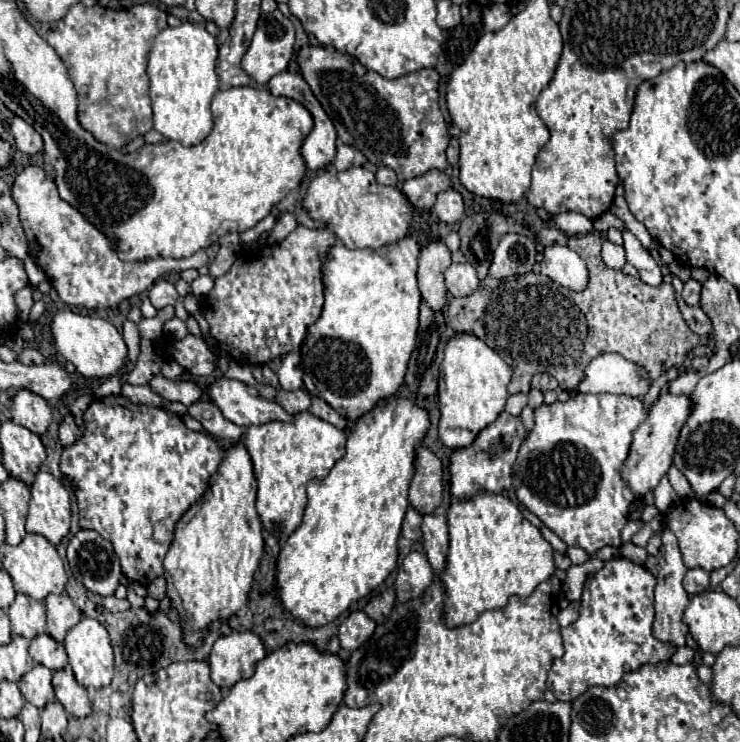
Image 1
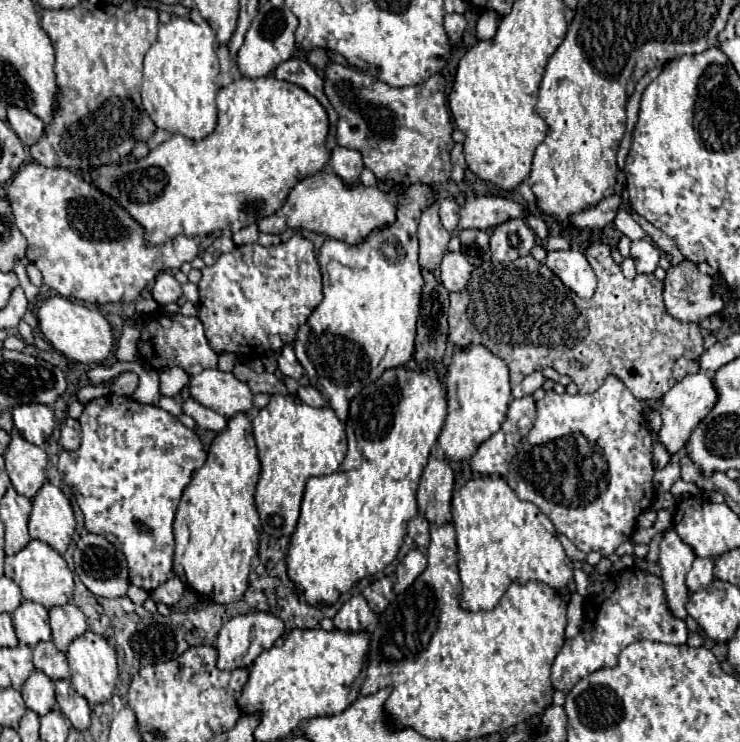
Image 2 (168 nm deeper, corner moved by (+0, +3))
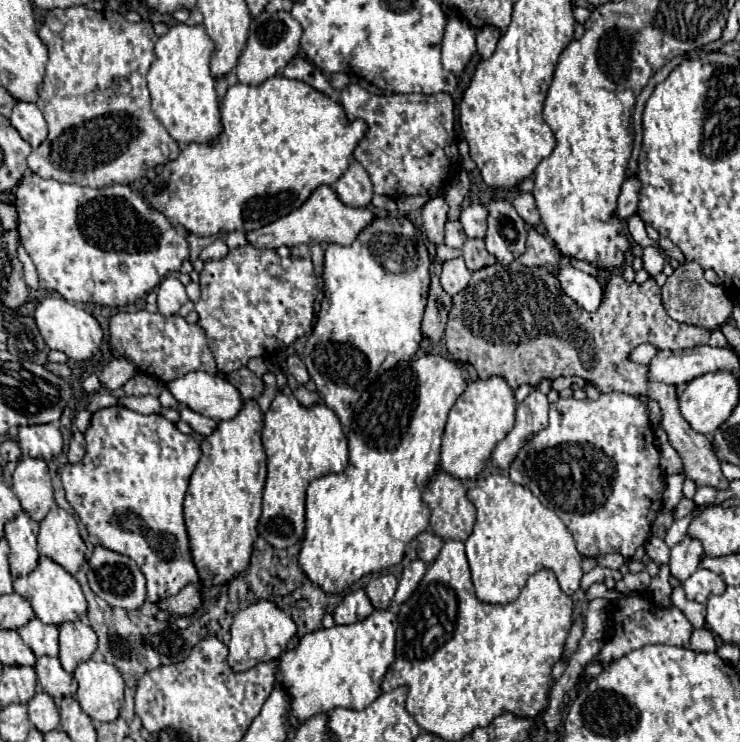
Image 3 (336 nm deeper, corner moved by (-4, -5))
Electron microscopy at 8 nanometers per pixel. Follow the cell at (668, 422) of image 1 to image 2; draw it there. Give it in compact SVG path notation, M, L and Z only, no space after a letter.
M692 374L684 380L676 382L660 400L658 412L662 416L662 426L658 432L658 442L668 450L668 454L676 454L688 440L690 432L696 428L696 424L714 408L716 404L716 390L712 386L712 380L706 374Z

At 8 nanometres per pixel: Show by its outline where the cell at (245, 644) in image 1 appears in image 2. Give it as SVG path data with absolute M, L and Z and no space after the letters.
M254 612L254 614L240 614L234 616L232 620L228 620L220 632L218 632L218 640L216 640L216 650L218 650L218 668L220 670L236 670L236 668L248 668L254 658L272 648L272 644L276 642L276 638L280 638L284 632L284 624L282 620L278 620L272 614L266 612Z

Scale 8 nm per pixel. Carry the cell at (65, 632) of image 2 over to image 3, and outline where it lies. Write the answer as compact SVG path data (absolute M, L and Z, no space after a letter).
M82 620L66 622L60 626L60 664L72 674L76 666L84 660L90 660L98 646L96 632Z

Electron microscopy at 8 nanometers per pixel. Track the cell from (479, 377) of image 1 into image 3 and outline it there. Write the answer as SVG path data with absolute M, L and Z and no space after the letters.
M494 376L488 380L470 382L448 414L442 436L440 468L458 480L476 480L476 476L488 466L494 446L512 430L514 410L514 392L508 388L504 378Z

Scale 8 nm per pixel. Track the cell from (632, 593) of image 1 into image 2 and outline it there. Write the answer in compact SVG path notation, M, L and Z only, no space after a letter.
M628 568L618 576L608 578L602 592L596 594L596 608L588 608L586 620L576 638L568 638L554 658L552 684L568 694L574 684L600 668L614 668L622 648L636 640L652 640L662 644L686 644L688 630L684 620L674 618L664 602L662 580L640 568Z

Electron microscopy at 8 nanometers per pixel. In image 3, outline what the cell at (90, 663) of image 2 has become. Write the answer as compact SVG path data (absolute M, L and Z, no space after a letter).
M82 662L74 678L78 682L76 700L80 708L98 722L114 722L124 704L124 680L108 662Z

